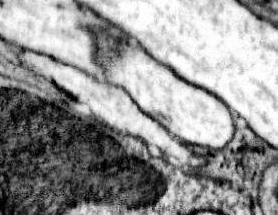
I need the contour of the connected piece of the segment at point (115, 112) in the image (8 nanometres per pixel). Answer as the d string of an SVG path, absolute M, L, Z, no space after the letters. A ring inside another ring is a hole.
M19 49L17 55L19 55L19 61L21 61L21 65L23 65L25 69L33 71L35 75L41 75L41 77L53 81L61 91L65 91L65 93L71 95L73 99L85 103L85 105L93 111L93 115L99 117L99 119L103 119L113 131L119 131L119 133L123 133L123 135L139 137L139 139L143 139L147 145L157 147L163 155L167 155L167 157L177 157L179 165L181 165L185 171L193 173L193 175L197 173L197 167L201 167L201 165L205 163L199 155L191 153L179 139L171 137L155 119L151 119L149 115L145 115L145 113L135 105L135 101L129 97L129 93L127 93L125 89L115 87L115 85L111 85L111 83L107 83L107 81L97 81L97 79L91 77L89 73L85 73L85 71L81 71L81 69L77 69L77 67L65 65L65 63L61 63L61 61L49 57L49 55L41 55L41 53L25 51L25 49Z

